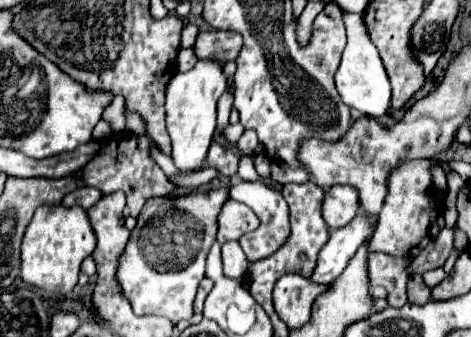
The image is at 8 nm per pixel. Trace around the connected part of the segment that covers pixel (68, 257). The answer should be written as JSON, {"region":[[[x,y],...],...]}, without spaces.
{"region":[[[62,205],[38,207],[22,239],[20,277],[28,285],[40,287],[56,297],[64,297],[78,283],[80,265],[94,251],[94,247],[96,247],[96,235],[88,221],[88,213],[82,207],[78,205],[70,209]]]}

